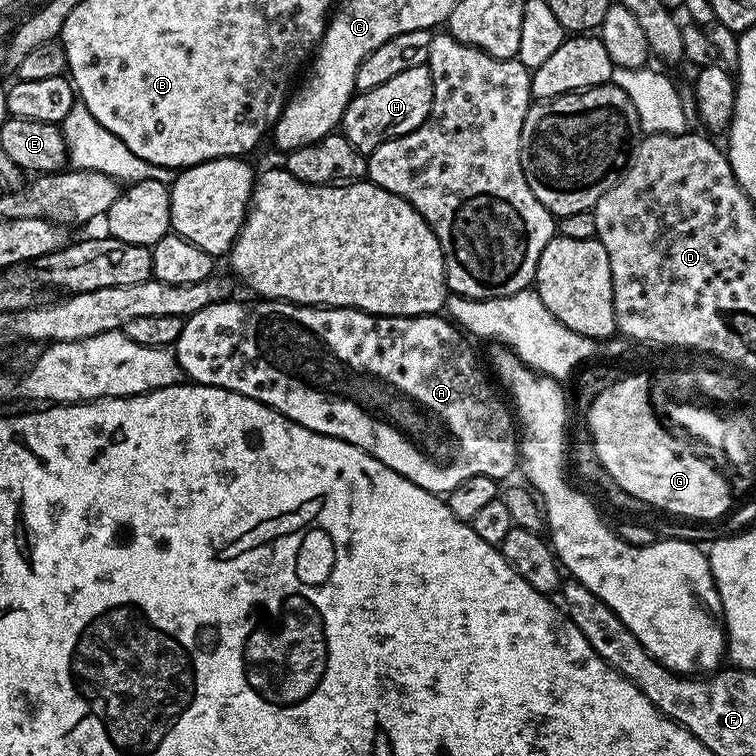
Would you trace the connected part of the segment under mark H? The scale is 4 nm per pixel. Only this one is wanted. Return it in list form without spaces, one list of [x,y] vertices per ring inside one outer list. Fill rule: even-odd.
[[[427,64],[414,66],[414,70],[402,70],[402,74],[382,82],[382,86],[374,86],[374,90],[356,92],[348,101],[339,127],[342,129],[342,135],[358,151],[367,154],[382,146],[382,142],[418,130],[418,126],[422,126],[422,122],[426,122],[430,114],[433,98],[434,86]]]

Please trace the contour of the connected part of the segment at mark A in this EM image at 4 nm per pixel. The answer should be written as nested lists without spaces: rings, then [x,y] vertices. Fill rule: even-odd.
[[[229,298],[223,300],[221,304],[206,306],[206,310],[198,310],[198,314],[185,319],[182,334],[175,342],[174,351],[181,373],[191,383],[225,388],[242,394],[246,398],[254,398],[278,410],[283,416],[293,420],[295,424],[306,426],[318,434],[326,434],[350,442],[366,454],[378,458],[378,462],[390,466],[390,470],[402,474],[402,478],[422,486],[422,490],[427,492],[446,494],[454,490],[458,482],[466,482],[466,478],[474,478],[474,474],[482,474],[486,478],[494,478],[500,482],[503,481],[503,476],[510,475],[514,470],[517,471],[518,428],[514,423],[513,413],[505,401],[505,405],[500,401],[501,393],[494,387],[489,373],[487,371],[484,373],[480,369],[480,364],[476,361],[476,352],[467,344],[469,341],[465,333],[459,327],[449,323],[443,315],[371,316],[369,312],[360,312],[357,308],[322,308],[311,304],[289,304],[283,300],[263,298],[255,302],[257,304],[239,304],[236,298]]]

